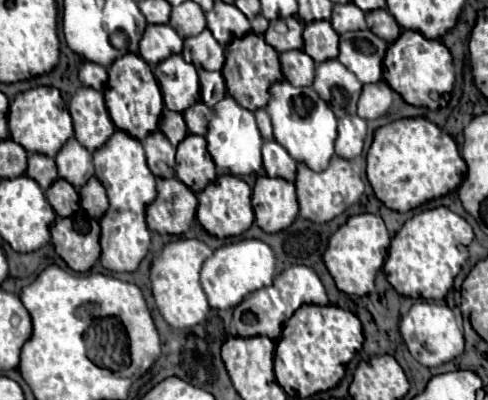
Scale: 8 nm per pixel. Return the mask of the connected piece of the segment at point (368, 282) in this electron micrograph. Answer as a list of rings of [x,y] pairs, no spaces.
[[[361,213],[355,217],[349,217],[345,225],[341,225],[329,239],[329,247],[323,255],[323,261],[333,275],[337,289],[347,295],[369,295],[375,289],[375,275],[381,269],[387,247],[389,247],[389,233],[385,229],[385,223],[379,215]]]

